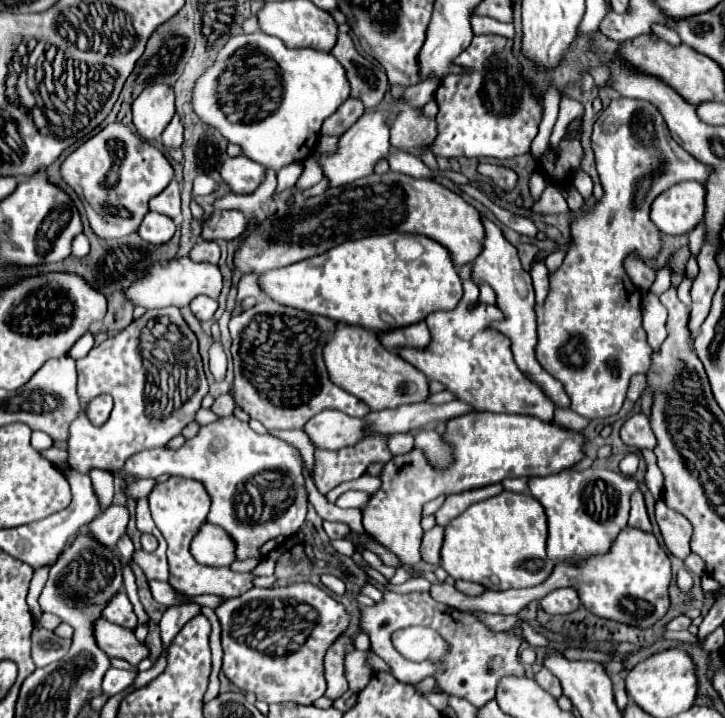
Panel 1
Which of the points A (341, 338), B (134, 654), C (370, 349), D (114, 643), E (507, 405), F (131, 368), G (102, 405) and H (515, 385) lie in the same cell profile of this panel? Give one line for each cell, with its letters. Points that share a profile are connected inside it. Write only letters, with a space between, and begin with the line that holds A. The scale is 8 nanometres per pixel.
A C
B D
E H
F
G

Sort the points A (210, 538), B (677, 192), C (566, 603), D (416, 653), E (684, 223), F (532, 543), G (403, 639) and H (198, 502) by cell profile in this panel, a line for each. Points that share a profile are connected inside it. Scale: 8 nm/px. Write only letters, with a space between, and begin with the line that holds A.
A
B E
C
D G
F
H

